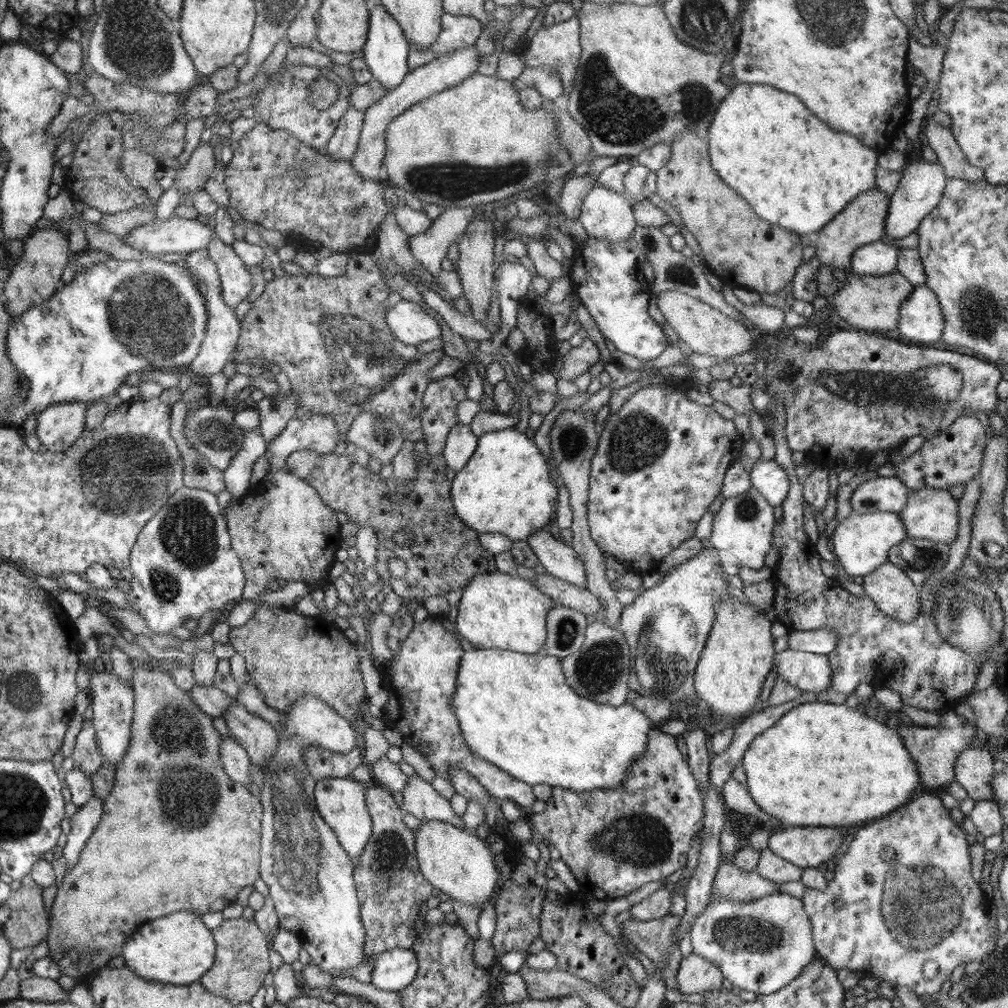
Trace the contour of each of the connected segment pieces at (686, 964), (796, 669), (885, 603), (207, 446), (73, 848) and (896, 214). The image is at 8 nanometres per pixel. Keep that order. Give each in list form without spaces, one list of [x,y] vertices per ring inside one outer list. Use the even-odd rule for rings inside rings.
[[[692,952],[692,954],[681,958],[676,980],[680,992],[684,994],[704,994],[704,992],[722,988],[724,977],[718,966]]]
[[[792,649],[774,654],[777,676],[806,692],[826,692],[832,686],[828,655]]]
[[[892,562],[876,567],[864,577],[864,592],[886,615],[900,622],[912,622],[922,606],[920,588]]]
[[[207,403],[198,408],[194,414],[190,414],[188,418],[184,418],[183,431],[192,448],[204,455],[214,468],[221,471],[226,470],[230,460],[241,452],[246,432],[234,423],[234,412],[227,410],[224,406],[213,407]]]
[[[95,795],[83,807],[78,809],[71,819],[72,830],[68,834],[68,842],[63,856],[66,859],[67,870],[78,864],[82,850],[86,847],[87,841],[94,830],[101,824],[104,815],[103,804]]]
[[[912,160],[901,171],[902,176],[899,180],[898,188],[889,198],[888,213],[886,213],[886,224],[884,227],[885,242],[893,239],[898,240],[918,228],[924,216],[936,208],[936,205],[942,200],[942,192],[946,190],[946,180],[944,169],[940,164],[932,163],[928,160]]]

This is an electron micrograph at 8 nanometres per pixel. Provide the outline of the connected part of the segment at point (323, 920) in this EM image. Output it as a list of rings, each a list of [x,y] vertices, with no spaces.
[[[302,696],[298,702],[284,710],[282,730],[278,730],[278,750],[270,756],[270,764],[260,768],[265,774],[264,786],[260,792],[263,807],[261,821],[261,857],[260,876],[269,888],[270,898],[274,902],[279,917],[279,929],[292,932],[304,945],[306,952],[318,968],[324,972],[344,972],[362,966],[364,962],[364,929],[358,889],[353,879],[354,866],[337,840],[336,834],[320,817],[315,806],[315,781],[310,776],[304,760],[304,747],[316,745],[337,753],[348,753],[356,747],[357,733],[343,716],[316,696]]]

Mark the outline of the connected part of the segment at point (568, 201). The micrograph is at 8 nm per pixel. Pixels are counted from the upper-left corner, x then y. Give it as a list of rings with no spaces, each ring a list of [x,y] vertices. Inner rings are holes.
[[[589,172],[581,177],[570,174],[566,178],[559,204],[564,214],[563,218],[578,222],[582,202],[594,184],[594,178]]]

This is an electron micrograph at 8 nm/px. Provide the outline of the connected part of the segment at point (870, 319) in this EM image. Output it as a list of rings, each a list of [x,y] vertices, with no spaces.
[[[897,270],[884,274],[884,276],[858,275],[854,272],[844,273],[844,286],[840,287],[834,296],[834,305],[830,308],[836,311],[836,315],[846,320],[848,325],[859,331],[893,331],[899,326],[899,313],[901,304],[910,297],[910,292],[914,290],[912,283],[908,282]]]

